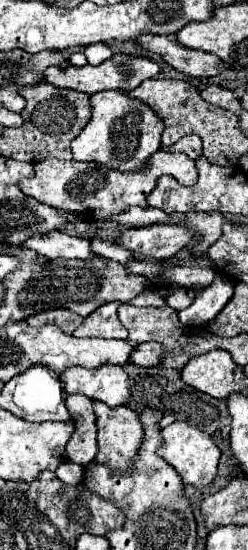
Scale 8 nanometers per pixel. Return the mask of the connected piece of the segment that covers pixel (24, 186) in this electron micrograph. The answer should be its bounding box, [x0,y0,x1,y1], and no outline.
[19,150,197,220]

